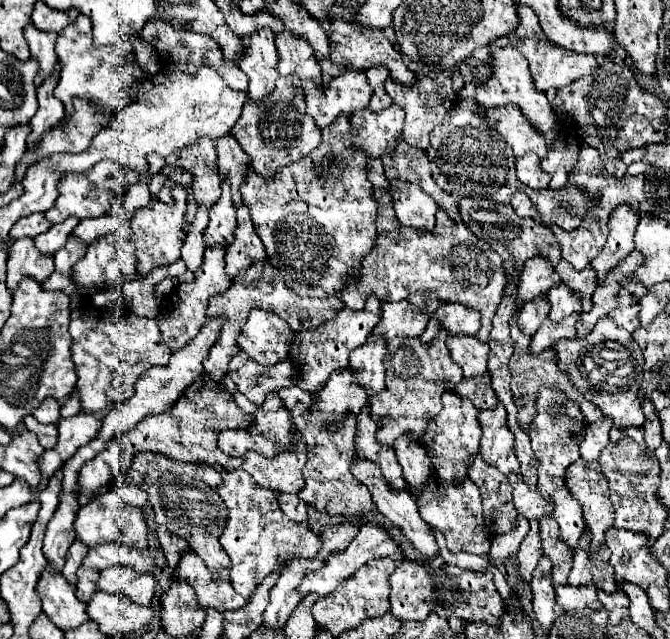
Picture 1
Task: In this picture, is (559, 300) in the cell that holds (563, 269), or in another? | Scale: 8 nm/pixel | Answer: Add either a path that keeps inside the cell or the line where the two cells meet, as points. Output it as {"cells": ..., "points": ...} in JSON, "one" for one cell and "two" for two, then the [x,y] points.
{"cells":"two","points":[[561,282],[566,287],[569,287],[569,290],[572,290],[573,294],[577,294],[577,296],[581,299],[581,306],[583,312]]}

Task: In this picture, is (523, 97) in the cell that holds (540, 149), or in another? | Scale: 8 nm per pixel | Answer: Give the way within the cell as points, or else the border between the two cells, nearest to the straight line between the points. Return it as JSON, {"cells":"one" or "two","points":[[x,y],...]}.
{"cells":"two","points":[[479,108],[497,109],[509,104],[517,105],[520,108],[521,114],[544,137],[549,148]]}

